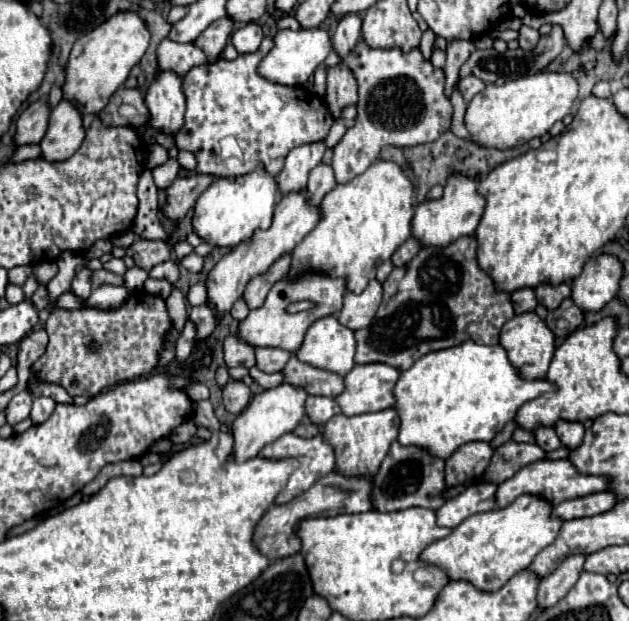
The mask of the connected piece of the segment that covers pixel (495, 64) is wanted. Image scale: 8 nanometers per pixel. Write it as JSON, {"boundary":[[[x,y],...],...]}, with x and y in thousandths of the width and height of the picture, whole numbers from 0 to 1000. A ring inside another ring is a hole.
{"boundary":[[[879,42],[876,55],[870,58],[860,58],[857,71],[851,81],[838,84],[838,81],[806,81],[803,87],[790,84],[790,81],[755,81],[746,97],[733,106],[730,113],[730,122],[739,126],[739,122],[758,122],[765,129],[771,129],[771,135],[784,135],[790,126],[828,126],[828,122],[841,122],[841,119],[854,119],[860,116],[863,110],[870,110],[870,103],[898,77],[898,61],[895,61],[895,52],[892,45]]]}

